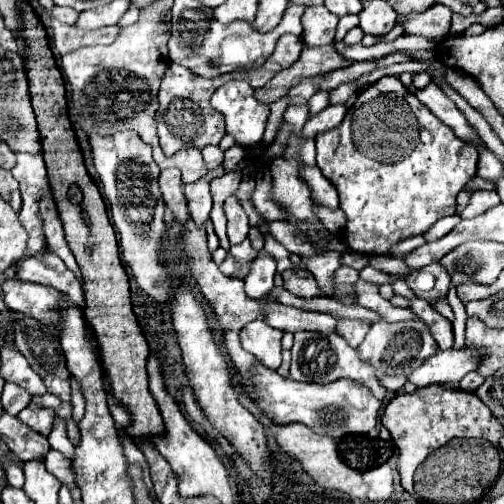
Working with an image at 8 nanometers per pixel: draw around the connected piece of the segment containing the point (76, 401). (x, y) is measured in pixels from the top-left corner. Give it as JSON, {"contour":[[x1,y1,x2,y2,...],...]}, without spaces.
{"contour":[[80,389,80,391,72,391,72,419,78,423,82,417,84,417,84,397]]}

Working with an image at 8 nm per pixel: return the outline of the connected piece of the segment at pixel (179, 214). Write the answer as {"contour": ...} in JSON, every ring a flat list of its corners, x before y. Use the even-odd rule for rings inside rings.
{"contour":[[164,169,160,173,160,193,164,203,172,209,172,215,178,223,186,223,188,219,188,207,186,207,186,197,184,197,184,185,180,181,180,171,178,169]]}

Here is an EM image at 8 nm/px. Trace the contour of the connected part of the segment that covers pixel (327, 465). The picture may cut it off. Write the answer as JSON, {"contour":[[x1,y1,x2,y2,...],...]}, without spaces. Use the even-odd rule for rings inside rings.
{"contour":[[290,423,290,425,274,425,272,433,276,437,276,443,282,447,282,451,286,451,290,457,294,457,296,461,300,461,302,469,324,489,338,489,342,493,348,493,352,497,358,499,366,499,368,487,360,477,360,471,348,467,340,457,338,457,338,449,336,449,336,441,332,437,326,435,318,435,314,433,310,427,302,425,302,423]]}

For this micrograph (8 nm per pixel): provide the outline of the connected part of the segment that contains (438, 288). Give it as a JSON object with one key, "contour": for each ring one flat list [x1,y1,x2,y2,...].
{"contour":[[432,263,430,267,403,275,403,278,420,299,428,299,428,301,438,301,438,297,446,297,450,289,450,275,438,263]]}

